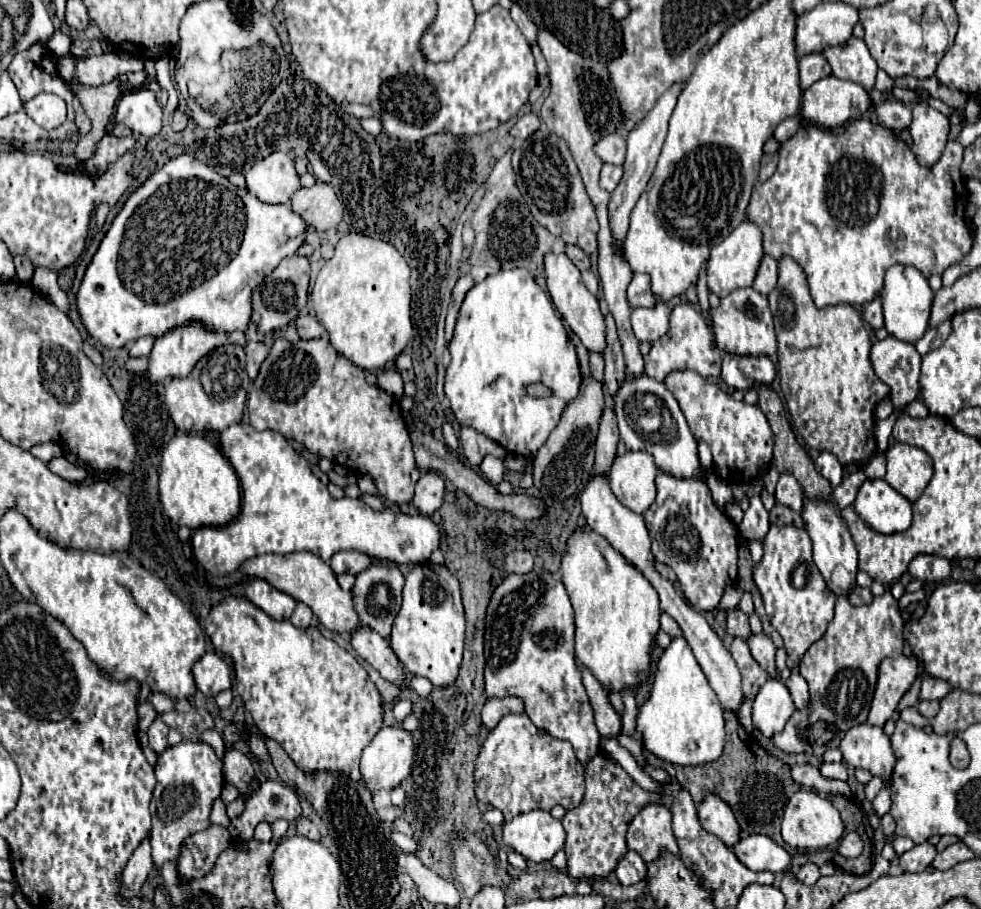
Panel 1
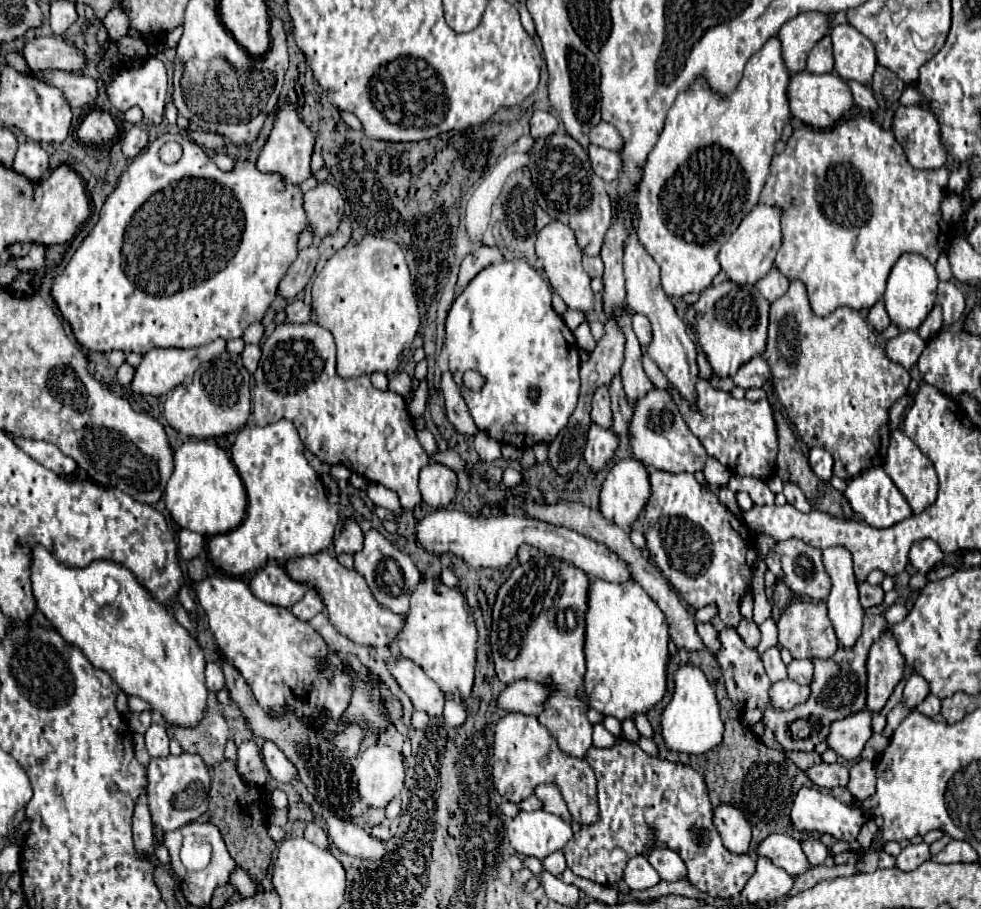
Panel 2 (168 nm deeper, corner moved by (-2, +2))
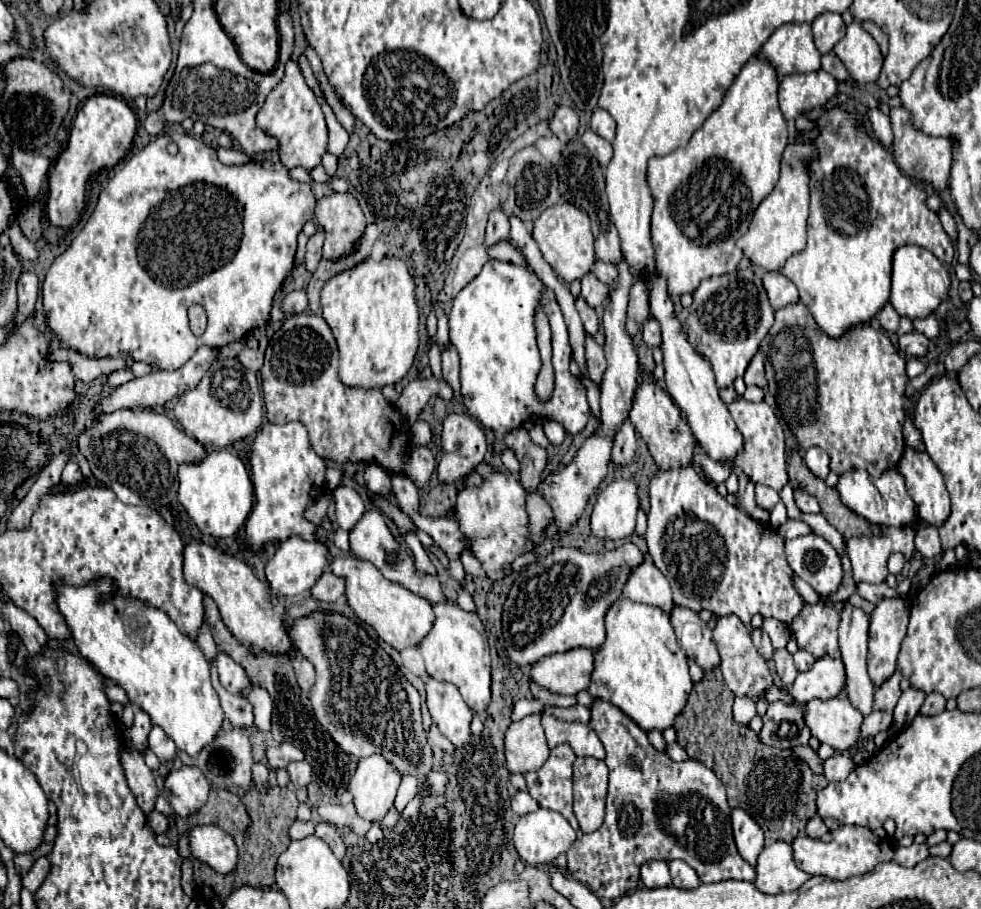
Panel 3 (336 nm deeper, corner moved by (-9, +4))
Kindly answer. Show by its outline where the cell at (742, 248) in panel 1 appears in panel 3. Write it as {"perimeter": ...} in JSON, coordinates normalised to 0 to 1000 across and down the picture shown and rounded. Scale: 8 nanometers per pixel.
{"perimeter":[[[804,156],[796,176],[796,196],[790,209],[774,224],[764,246],[761,257],[751,264],[751,271],[757,275],[757,282],[766,288],[768,295],[780,299],[790,299],[798,295],[804,282],[817,277],[823,264],[823,238],[825,238],[825,207],[821,176],[829,172],[829,156]]]}

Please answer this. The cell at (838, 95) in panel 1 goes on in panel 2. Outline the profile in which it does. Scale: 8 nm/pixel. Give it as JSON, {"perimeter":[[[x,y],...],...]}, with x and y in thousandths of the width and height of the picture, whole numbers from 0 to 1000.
{"perimeter":[[[822,77],[813,79],[805,86],[805,95],[801,97],[801,106],[805,112],[805,125],[830,141],[850,139],[850,134],[854,134],[869,119],[866,97],[852,79],[844,79],[844,81],[826,81]]]}

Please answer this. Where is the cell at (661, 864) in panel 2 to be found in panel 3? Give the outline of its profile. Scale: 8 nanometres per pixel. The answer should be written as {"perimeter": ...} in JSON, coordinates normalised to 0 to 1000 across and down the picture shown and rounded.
{"perimeter":[[[684,946],[682,957],[684,957],[686,975],[690,977],[710,977],[715,972],[710,959],[696,946]]]}

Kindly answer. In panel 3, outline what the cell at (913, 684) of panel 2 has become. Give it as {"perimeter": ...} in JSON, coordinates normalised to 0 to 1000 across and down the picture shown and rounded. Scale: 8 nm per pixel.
{"perimeter":[[[927,755],[918,770],[914,772],[914,779],[912,779],[912,788],[910,788],[910,796],[912,796],[912,805],[918,805],[918,801],[923,801],[923,796],[927,796],[927,792],[931,792],[931,788],[935,788],[941,770],[943,770],[943,761],[937,759],[937,757],[931,757]]]}

